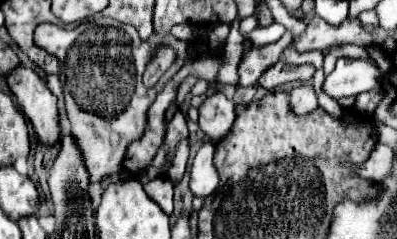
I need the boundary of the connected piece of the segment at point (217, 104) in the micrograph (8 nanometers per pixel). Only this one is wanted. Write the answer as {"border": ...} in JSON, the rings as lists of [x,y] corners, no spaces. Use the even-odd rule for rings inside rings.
{"border":[[[215,93],[199,107],[199,127],[211,143],[221,141],[235,121],[235,103],[223,93]]]}

